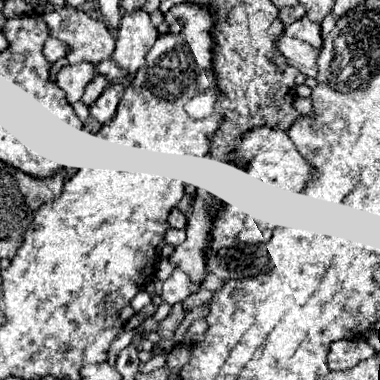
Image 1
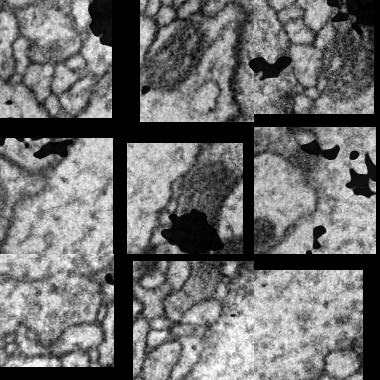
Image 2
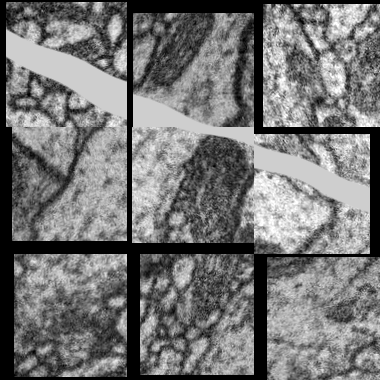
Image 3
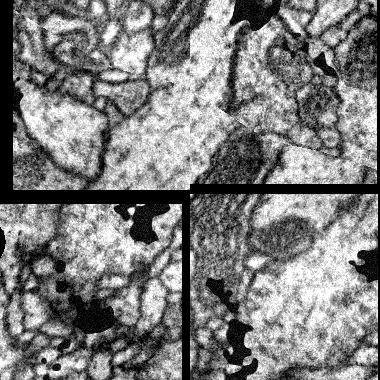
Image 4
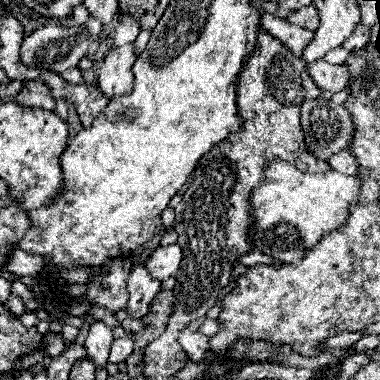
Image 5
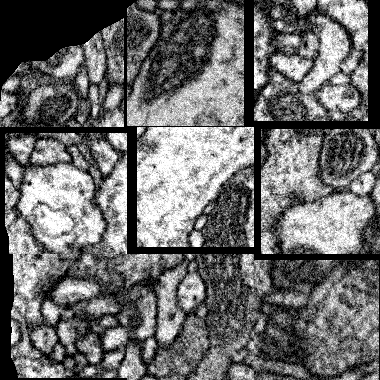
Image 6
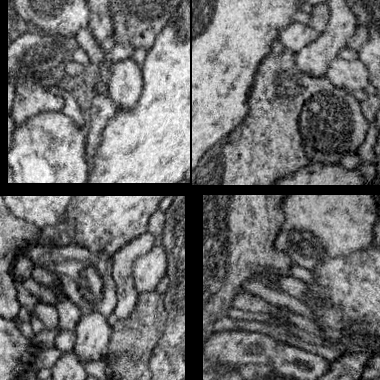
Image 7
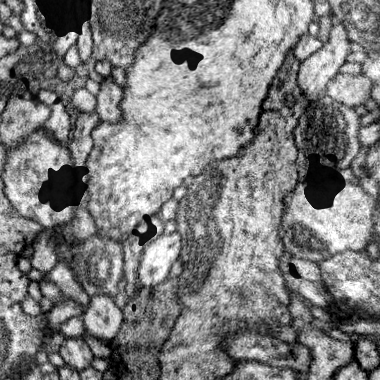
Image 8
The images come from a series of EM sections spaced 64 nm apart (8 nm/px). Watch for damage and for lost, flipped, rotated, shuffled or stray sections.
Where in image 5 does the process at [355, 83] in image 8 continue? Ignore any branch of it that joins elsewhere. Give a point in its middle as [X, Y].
[332, 78]

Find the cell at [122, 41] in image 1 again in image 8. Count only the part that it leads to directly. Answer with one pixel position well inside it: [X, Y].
[108, 109]

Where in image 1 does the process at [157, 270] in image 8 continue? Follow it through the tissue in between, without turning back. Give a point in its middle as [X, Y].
[177, 289]

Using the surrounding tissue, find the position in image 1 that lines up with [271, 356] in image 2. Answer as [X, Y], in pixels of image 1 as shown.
[286, 367]

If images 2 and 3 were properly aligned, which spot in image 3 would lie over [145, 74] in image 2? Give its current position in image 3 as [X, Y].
[145, 79]

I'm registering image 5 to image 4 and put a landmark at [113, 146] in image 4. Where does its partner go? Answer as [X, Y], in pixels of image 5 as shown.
[71, 156]

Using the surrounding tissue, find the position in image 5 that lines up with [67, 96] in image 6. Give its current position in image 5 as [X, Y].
[63, 42]

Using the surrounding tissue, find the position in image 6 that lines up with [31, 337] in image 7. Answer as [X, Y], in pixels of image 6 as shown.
[73, 364]

